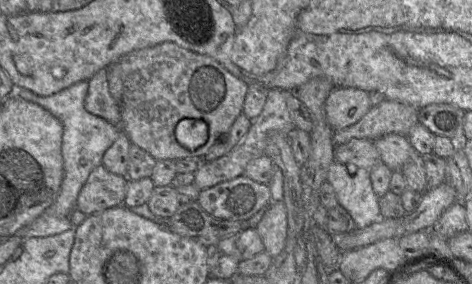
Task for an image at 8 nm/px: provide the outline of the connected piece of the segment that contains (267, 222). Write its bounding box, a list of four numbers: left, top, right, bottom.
[256,201,287,258]

